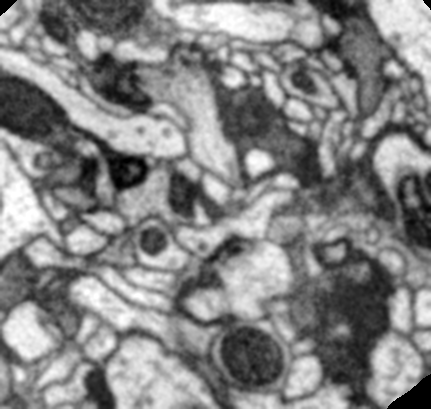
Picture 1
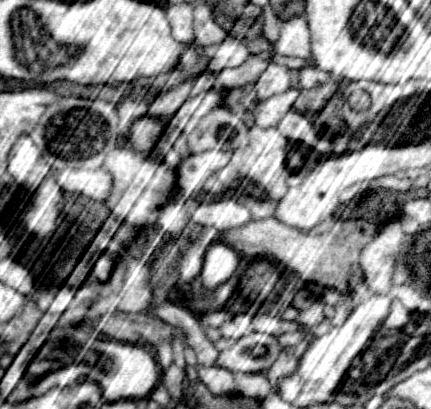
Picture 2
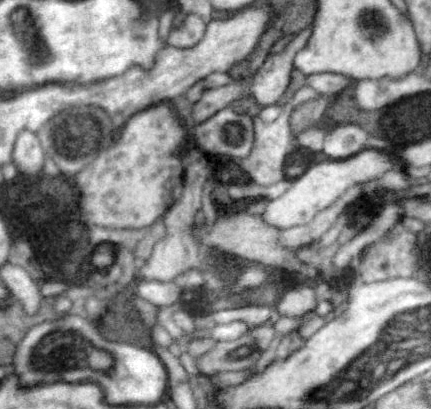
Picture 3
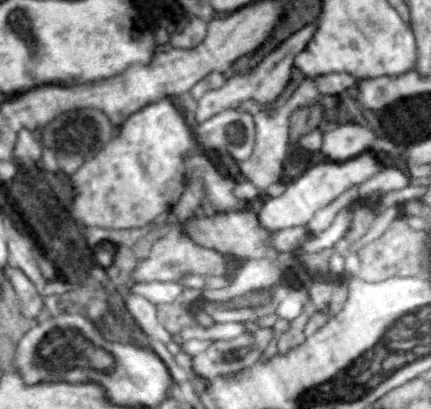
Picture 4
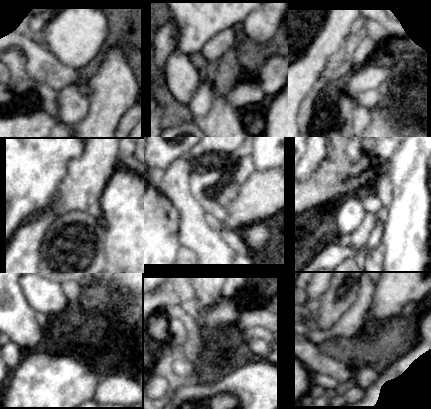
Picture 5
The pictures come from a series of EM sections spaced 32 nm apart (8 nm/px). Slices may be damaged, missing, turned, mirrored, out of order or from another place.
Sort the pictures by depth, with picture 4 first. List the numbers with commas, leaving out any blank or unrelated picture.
4, 3, 5, 1, 2

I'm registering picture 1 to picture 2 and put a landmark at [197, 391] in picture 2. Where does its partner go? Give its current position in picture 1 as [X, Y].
[370, 98]

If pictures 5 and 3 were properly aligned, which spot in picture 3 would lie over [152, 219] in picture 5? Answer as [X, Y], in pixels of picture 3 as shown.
[156, 181]

